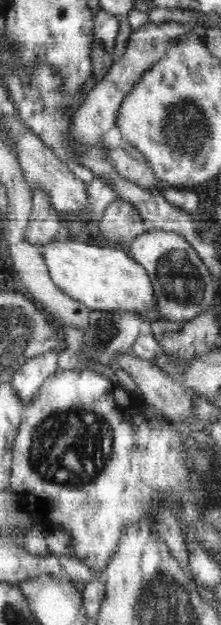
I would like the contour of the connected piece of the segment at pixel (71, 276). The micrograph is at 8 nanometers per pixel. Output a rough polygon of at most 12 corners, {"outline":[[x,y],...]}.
{"outline":[[114,246],[40,247],[54,284],[88,310],[165,318],[146,269]]}

